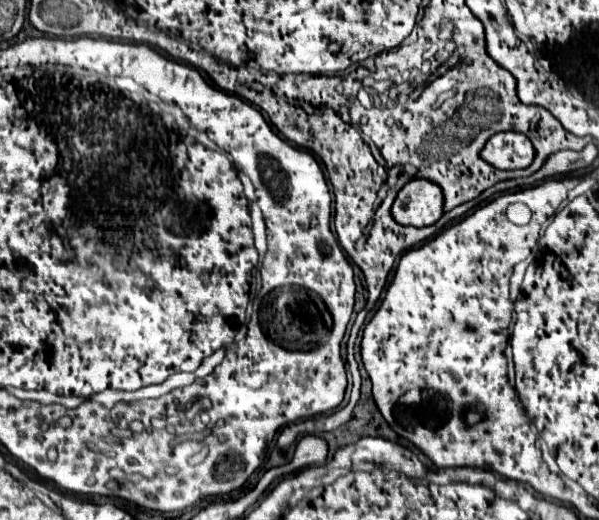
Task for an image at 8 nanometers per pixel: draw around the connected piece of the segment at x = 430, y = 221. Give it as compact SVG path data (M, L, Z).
M412 179L400 189L392 215L398 223L412 227L434 225L444 215L444 193L430 179Z

